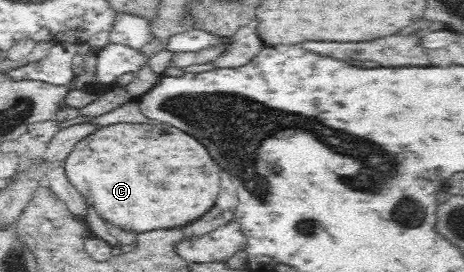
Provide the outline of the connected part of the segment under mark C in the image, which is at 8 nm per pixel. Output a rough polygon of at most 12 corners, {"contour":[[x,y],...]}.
{"contour":[[100,126],[61,164],[102,219],[182,227],[214,205],[206,147]]}

